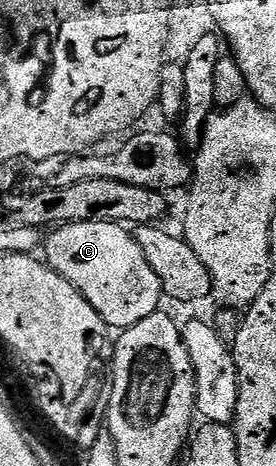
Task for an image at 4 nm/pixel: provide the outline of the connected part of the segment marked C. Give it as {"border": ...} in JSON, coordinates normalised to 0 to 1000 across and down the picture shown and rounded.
{"border":[[[312,474],[308,479],[236,479],[207,485],[185,498],[188,506],[170,506],[167,519],[152,530],[152,547],[178,573],[192,573],[199,582],[217,588],[239,603],[254,603],[254,612],[268,612],[268,620],[283,620],[283,629],[297,629],[297,637],[312,637],[319,652],[351,667],[370,680],[370,689],[391,695],[406,706],[446,706],[457,702],[482,702],[500,697],[500,689],[529,689],[529,680],[543,680],[572,665],[583,665],[587,652],[580,642],[598,639],[587,612],[572,603],[572,586],[558,586],[558,577],[543,577],[543,560],[529,560],[529,543],[514,543],[514,534],[500,526],[489,502],[460,485],[431,479],[373,479],[370,474]]]}

